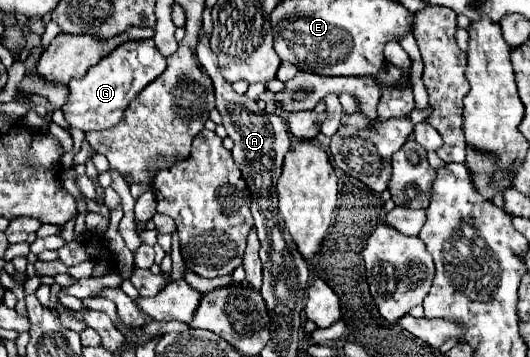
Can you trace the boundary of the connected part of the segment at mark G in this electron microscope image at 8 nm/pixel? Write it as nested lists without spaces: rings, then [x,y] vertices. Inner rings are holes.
[[[128,40],[128,42],[120,44],[114,52],[110,52],[96,66],[92,66],[82,80],[70,80],[68,82],[68,98],[62,106],[66,122],[72,128],[78,128],[78,130],[84,130],[84,132],[106,130],[106,128],[112,128],[114,124],[120,124],[120,120],[126,112],[126,106],[138,96],[138,92],[142,88],[146,88],[152,80],[156,80],[164,72],[164,68],[166,68],[166,58],[156,50],[154,40]]]

